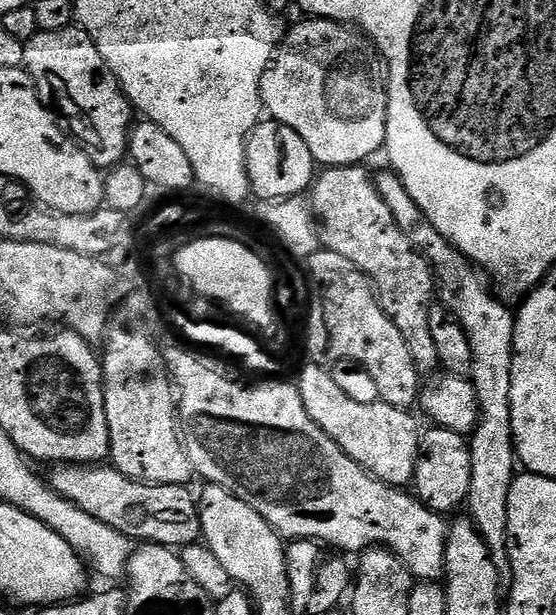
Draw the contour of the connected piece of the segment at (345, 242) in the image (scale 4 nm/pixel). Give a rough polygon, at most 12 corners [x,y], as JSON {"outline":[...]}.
{"outline":[[362,164],[309,201],[322,248],[367,276],[421,371],[440,368],[435,275]]}

